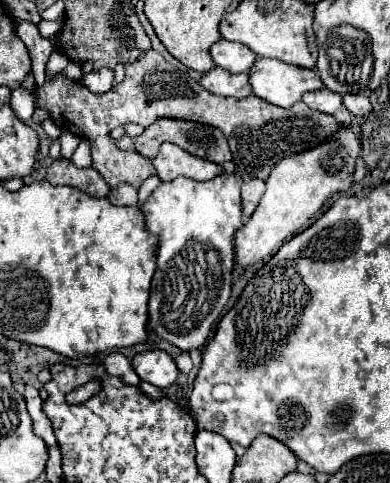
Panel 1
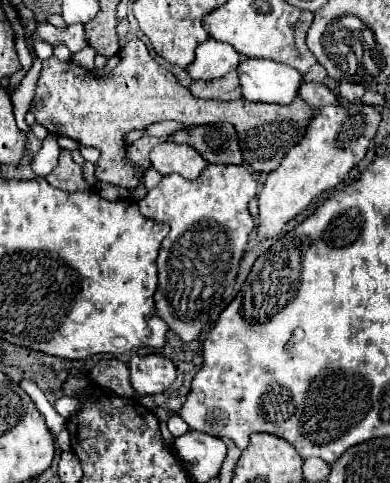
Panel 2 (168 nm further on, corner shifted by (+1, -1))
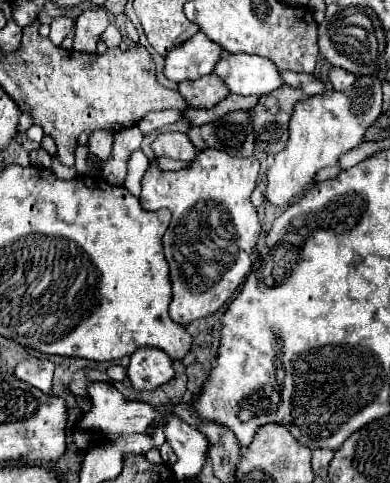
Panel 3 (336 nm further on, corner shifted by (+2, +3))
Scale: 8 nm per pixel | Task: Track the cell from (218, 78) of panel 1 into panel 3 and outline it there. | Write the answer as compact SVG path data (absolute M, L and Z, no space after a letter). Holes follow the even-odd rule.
M207 74L207 76L193 80L193 82L189 82L189 80L181 82L179 94L185 98L189 108L209 110L209 108L217 106L229 94L229 90L219 76Z

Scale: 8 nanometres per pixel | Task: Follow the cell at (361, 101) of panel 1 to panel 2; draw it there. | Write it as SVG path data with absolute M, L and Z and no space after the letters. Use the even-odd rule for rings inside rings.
M342 82L340 84L340 96L346 98L348 102L360 100L364 96L364 88L360 84L350 84L350 82Z

